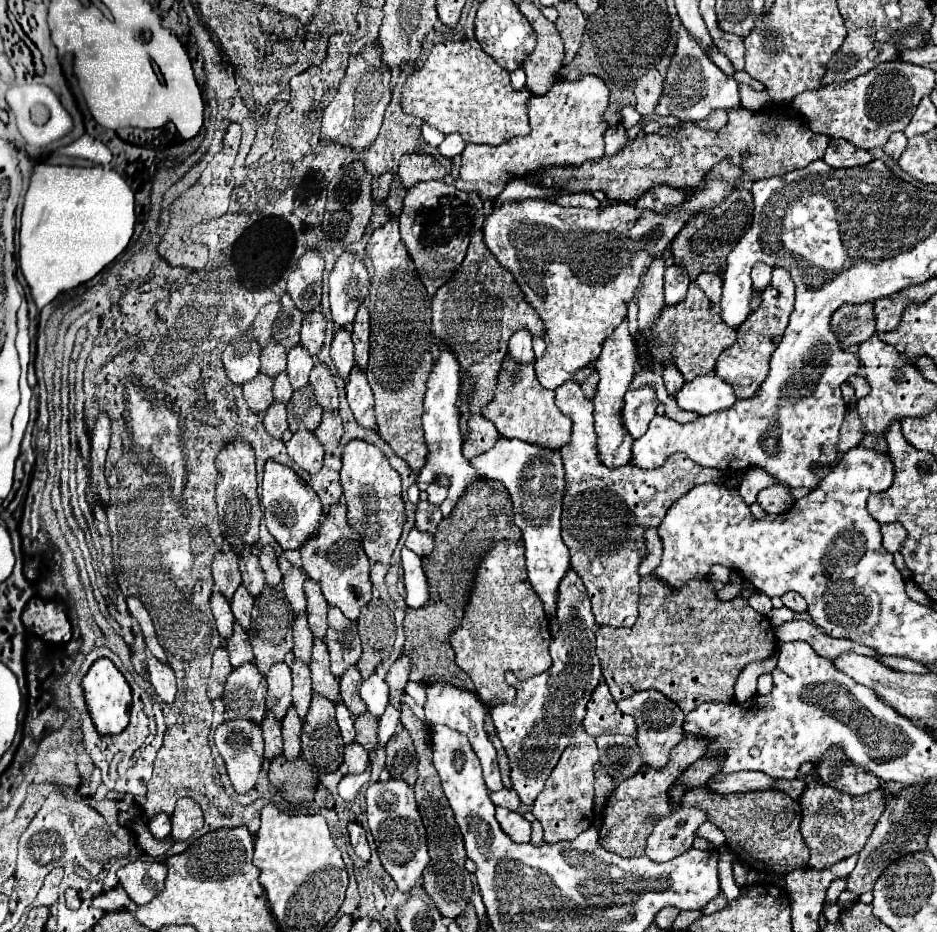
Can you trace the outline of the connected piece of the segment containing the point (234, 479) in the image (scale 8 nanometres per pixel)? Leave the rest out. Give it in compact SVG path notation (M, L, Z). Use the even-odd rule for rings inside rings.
M244 440L230 442L216 458L218 480L216 480L216 504L220 516L220 532L228 546L238 552L246 546L258 544L258 526L262 518L260 500L256 494L256 468L254 468L254 450Z

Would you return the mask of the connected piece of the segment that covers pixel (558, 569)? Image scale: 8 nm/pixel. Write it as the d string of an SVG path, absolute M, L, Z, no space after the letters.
M500 438L494 448L484 452L480 458L474 458L470 464L480 470L482 478L498 480L510 492L510 498L514 502L514 524L522 530L522 540L526 546L528 580L544 602L546 616L554 618L558 584L570 566L570 552L560 536L562 500L566 494L564 464L560 450L550 450L522 440Z

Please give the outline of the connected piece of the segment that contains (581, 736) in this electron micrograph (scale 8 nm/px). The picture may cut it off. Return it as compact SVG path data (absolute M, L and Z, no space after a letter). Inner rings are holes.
M582 726L572 734L568 748L562 752L560 762L552 770L548 782L544 784L544 790L532 804L534 818L544 828L544 838L550 844L564 842L576 838L580 832L584 832L592 824L594 816L594 766L598 764L598 748L592 736L584 734Z

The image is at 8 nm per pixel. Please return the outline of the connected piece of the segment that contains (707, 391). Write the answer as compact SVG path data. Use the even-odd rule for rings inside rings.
M704 374L686 382L678 394L676 402L682 410L692 410L698 414L712 414L730 408L736 402L734 390L720 380L716 374Z

